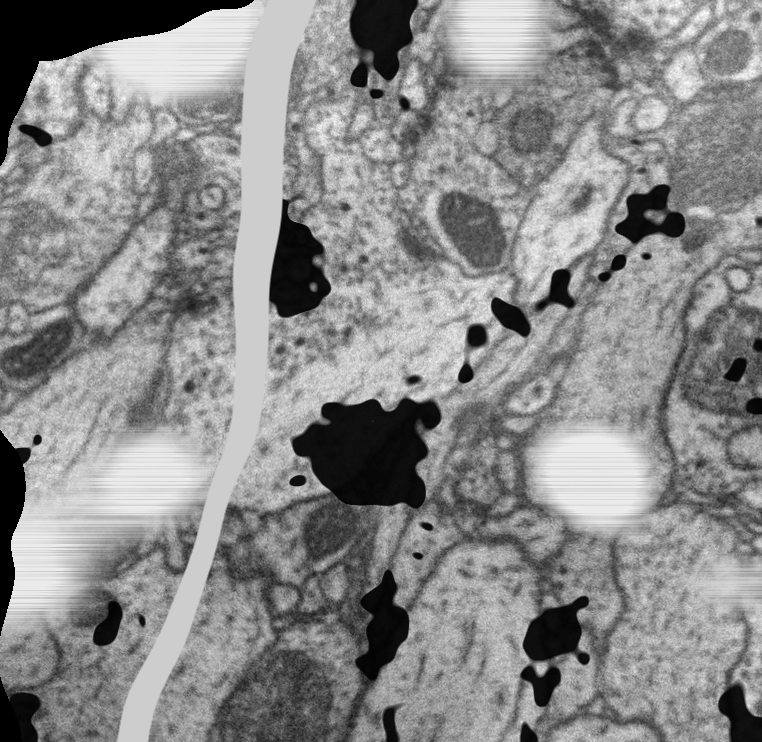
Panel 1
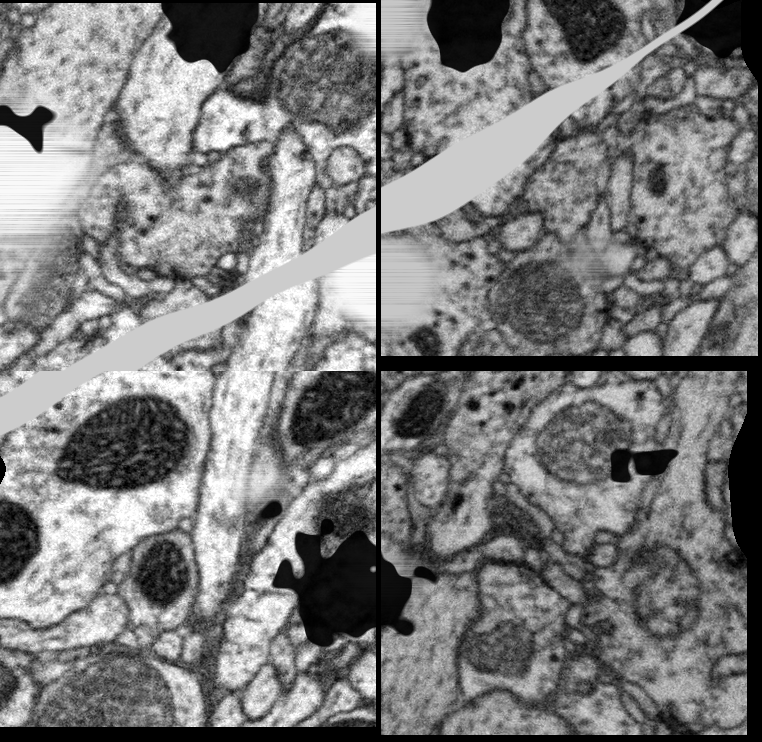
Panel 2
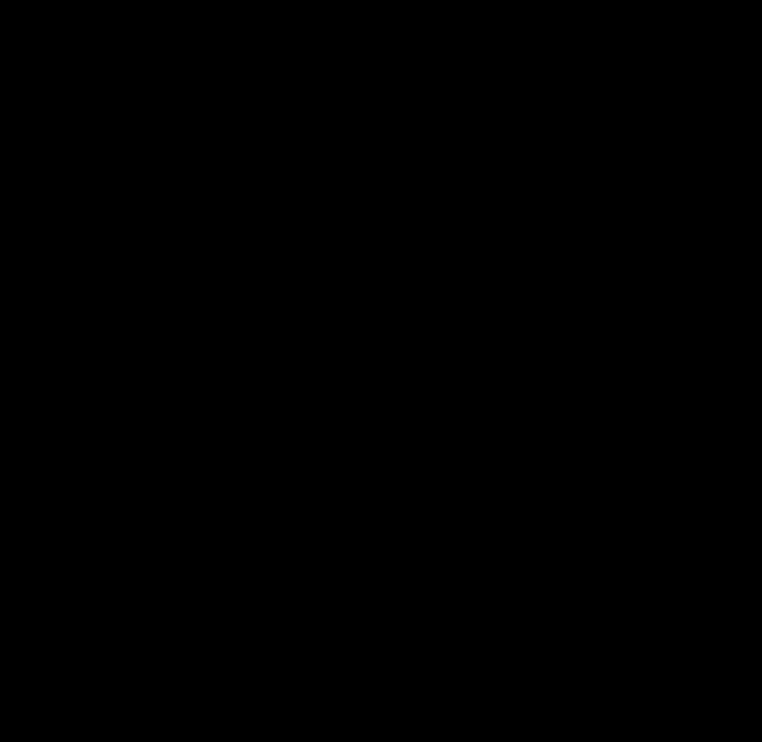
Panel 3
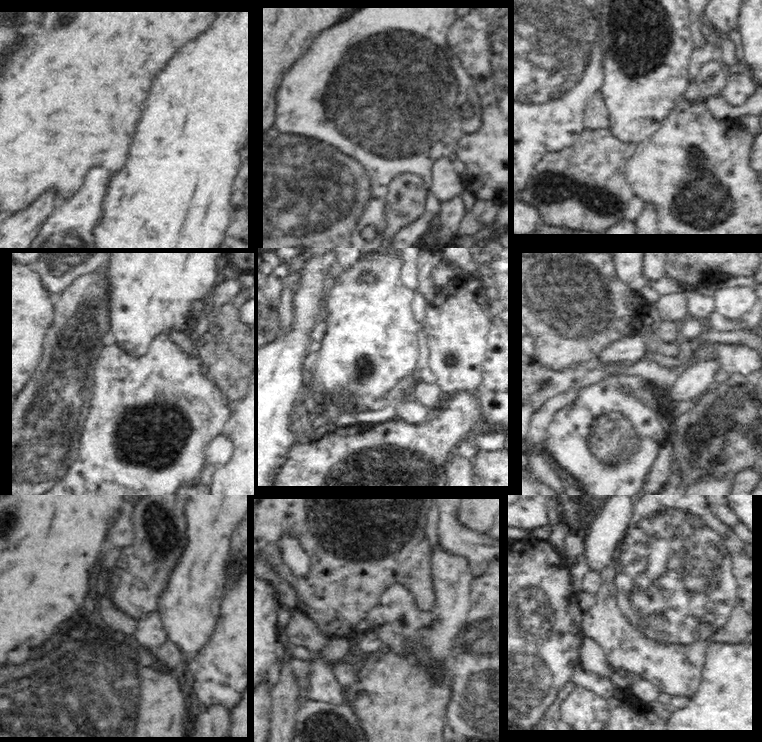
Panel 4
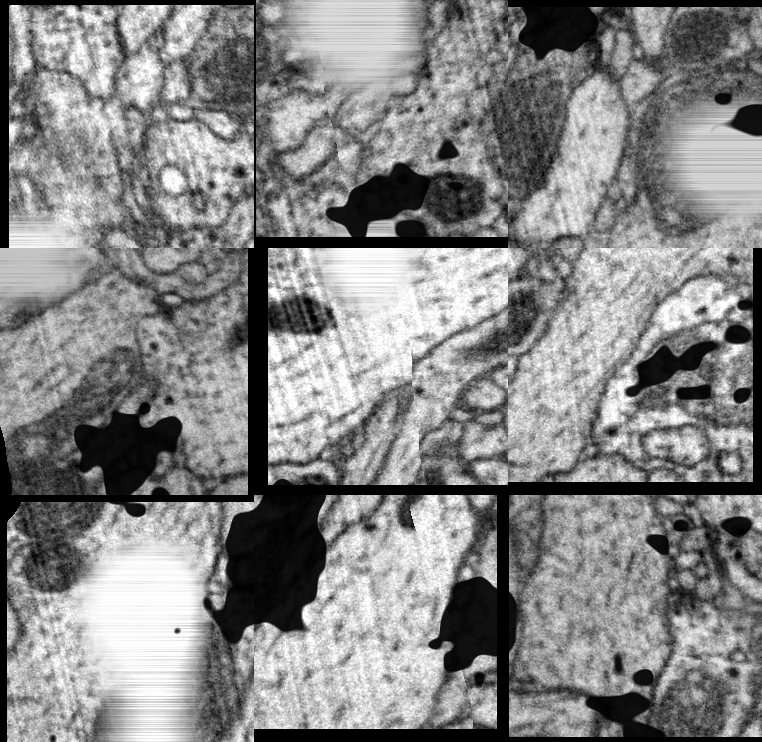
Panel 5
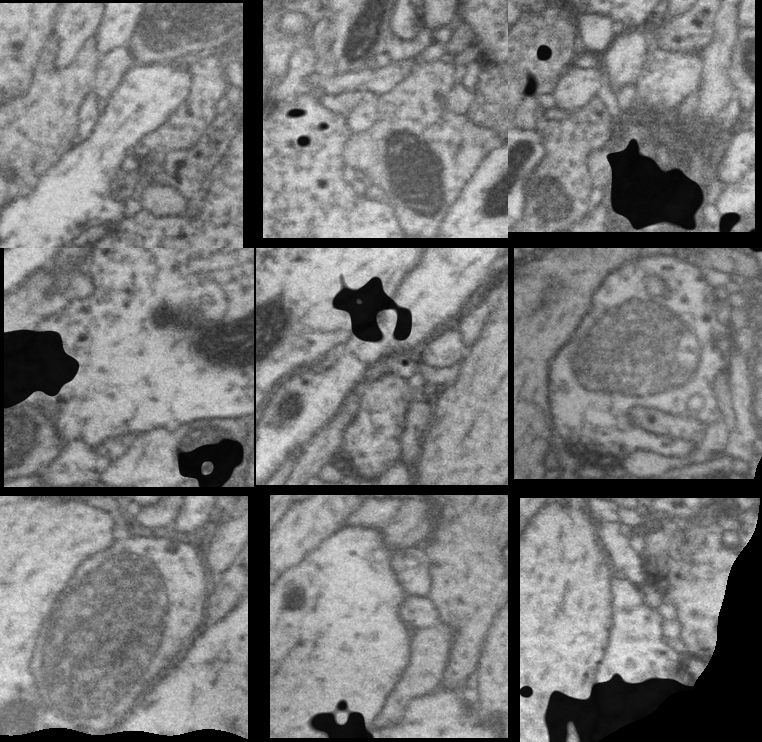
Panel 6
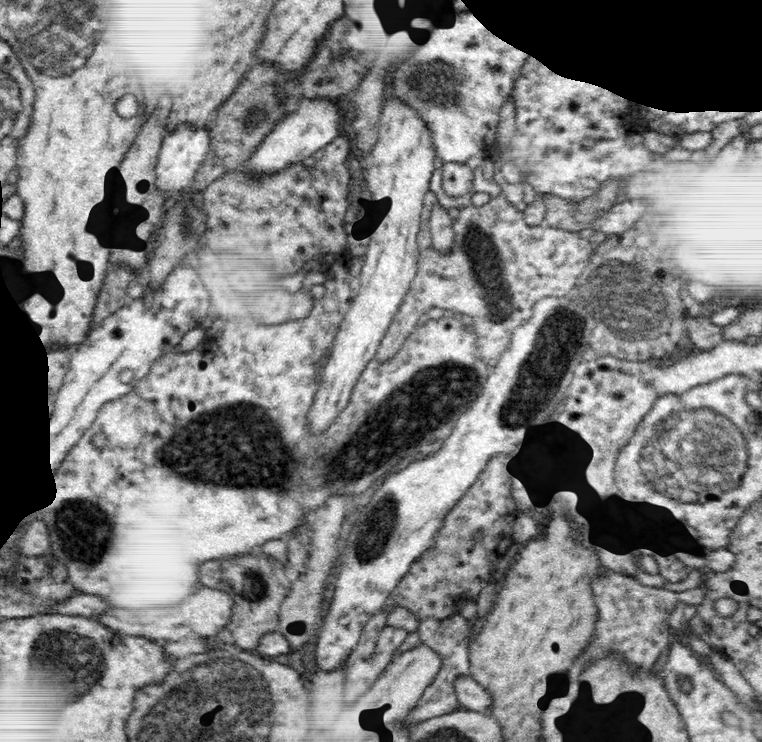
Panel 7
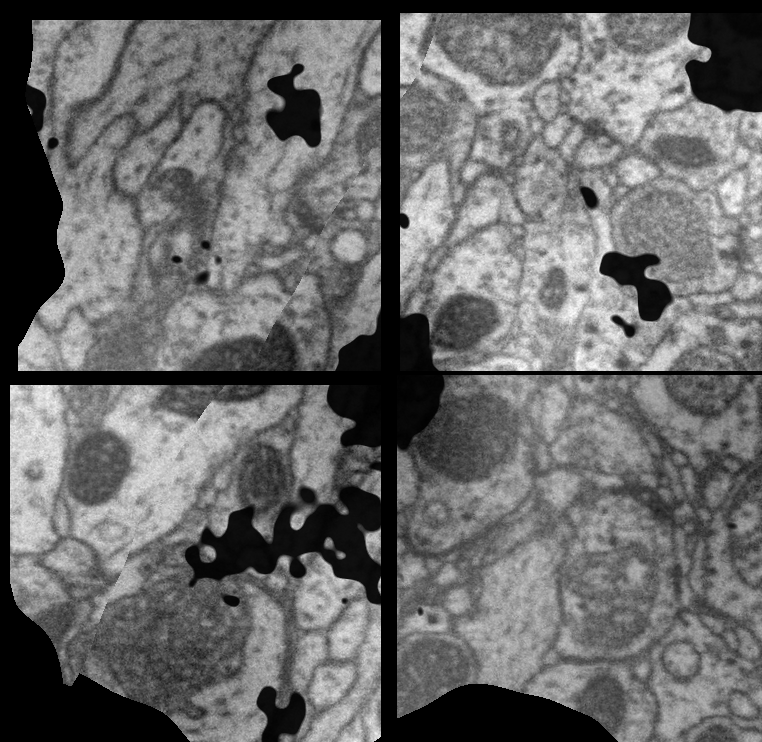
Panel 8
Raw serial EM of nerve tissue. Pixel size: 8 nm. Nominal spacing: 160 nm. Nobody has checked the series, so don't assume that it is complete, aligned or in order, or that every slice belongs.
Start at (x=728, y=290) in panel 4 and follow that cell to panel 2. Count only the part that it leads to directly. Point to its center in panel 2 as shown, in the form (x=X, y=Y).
(x=713, y=264)

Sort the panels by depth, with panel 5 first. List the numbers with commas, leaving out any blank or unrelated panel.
5, 1, 6, 7, 2, 8, 4

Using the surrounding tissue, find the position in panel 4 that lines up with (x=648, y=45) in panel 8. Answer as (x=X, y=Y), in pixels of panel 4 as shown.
(x=538, y=82)

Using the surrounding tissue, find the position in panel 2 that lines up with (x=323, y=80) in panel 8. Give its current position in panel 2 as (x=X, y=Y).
(x=172, y=137)

